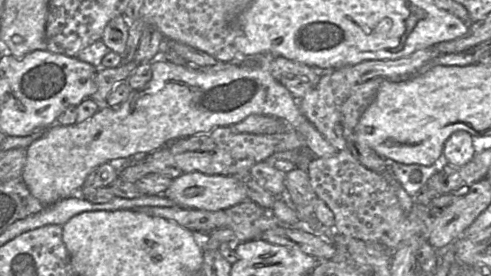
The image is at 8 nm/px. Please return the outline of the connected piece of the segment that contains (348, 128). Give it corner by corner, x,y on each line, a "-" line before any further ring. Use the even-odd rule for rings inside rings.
374,78
353,86
349,97
342,106
342,126
346,139
349,134
354,133
354,128
361,115
373,102
383,79
386,78

